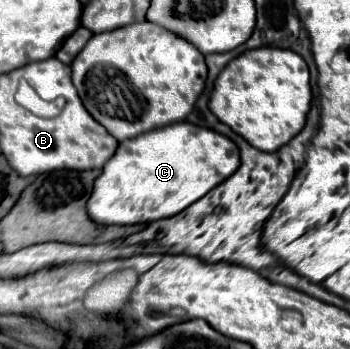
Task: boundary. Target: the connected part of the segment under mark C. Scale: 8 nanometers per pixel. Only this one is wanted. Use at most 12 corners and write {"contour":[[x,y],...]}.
{"contour":[[177,122],[123,140],[97,224],[171,218],[227,180],[237,144]]}

